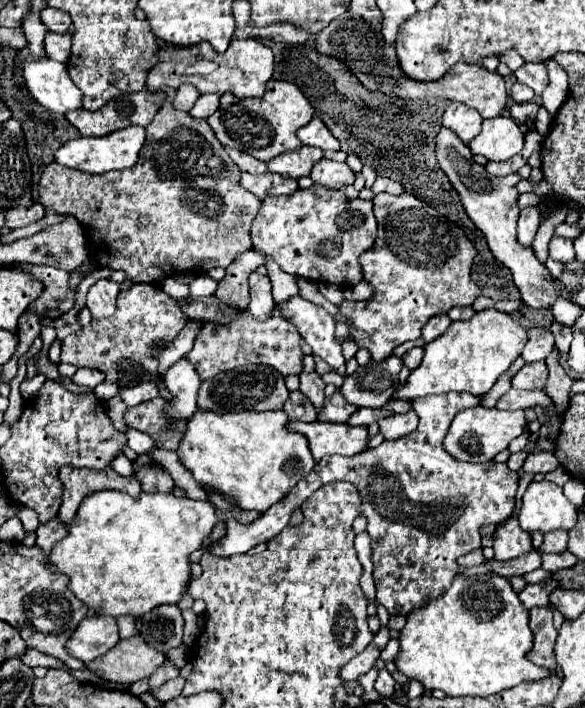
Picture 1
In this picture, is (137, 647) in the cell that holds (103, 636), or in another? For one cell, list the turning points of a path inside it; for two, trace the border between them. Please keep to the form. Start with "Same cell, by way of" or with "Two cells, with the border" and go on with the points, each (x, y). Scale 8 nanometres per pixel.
Two cells, with the border (86, 663), (92, 662), (93, 660), (95, 660), (95, 658), (108, 654), (109, 650), (112, 650), (119, 643), (119, 640), (122, 640)

